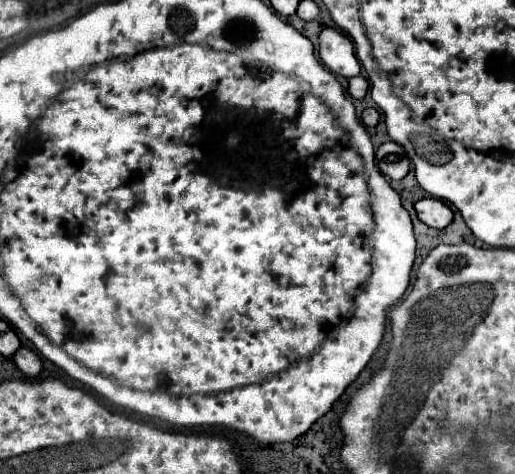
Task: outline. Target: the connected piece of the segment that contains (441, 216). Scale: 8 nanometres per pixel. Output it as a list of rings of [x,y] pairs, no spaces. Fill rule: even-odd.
[[[421,199],[415,203],[415,211],[417,217],[433,229],[445,229],[453,221],[451,207],[439,199]]]

